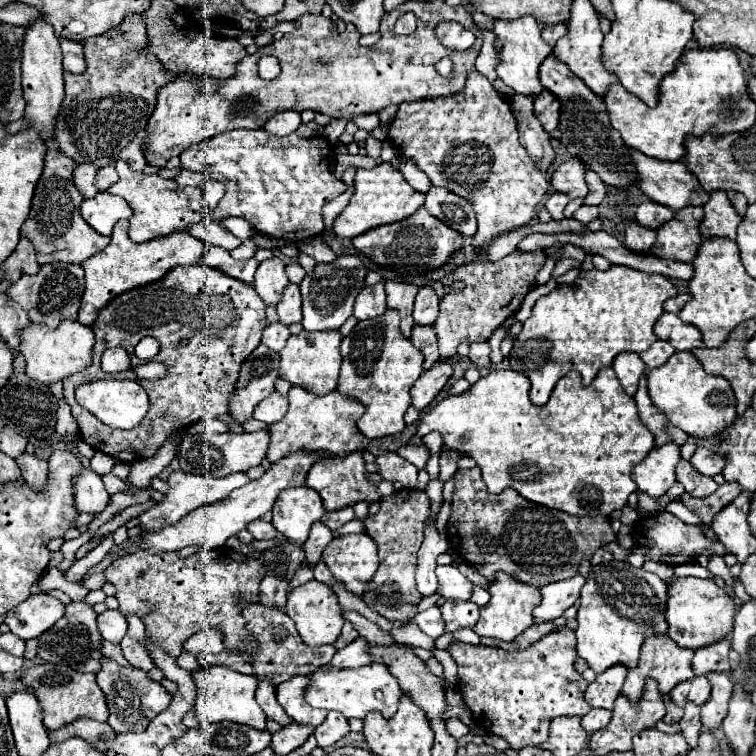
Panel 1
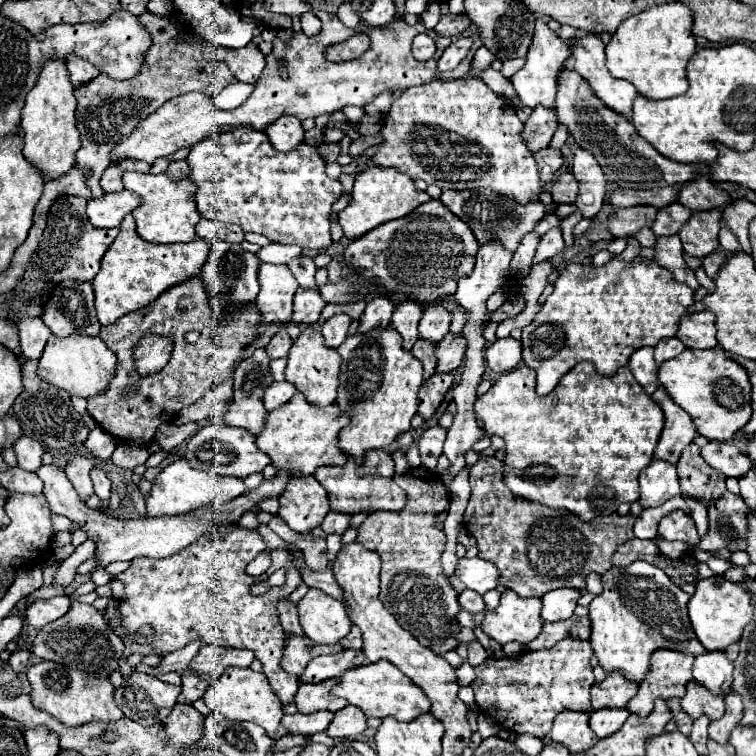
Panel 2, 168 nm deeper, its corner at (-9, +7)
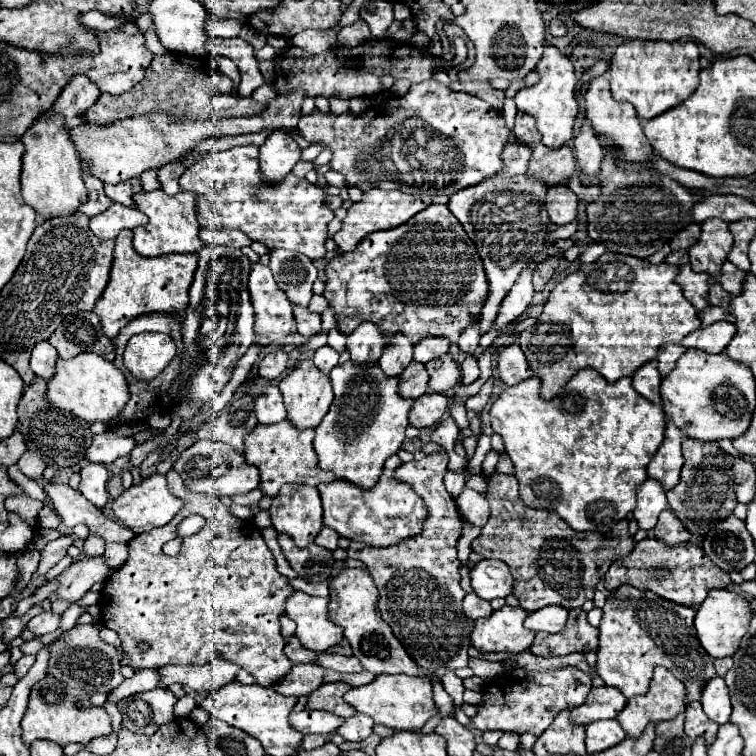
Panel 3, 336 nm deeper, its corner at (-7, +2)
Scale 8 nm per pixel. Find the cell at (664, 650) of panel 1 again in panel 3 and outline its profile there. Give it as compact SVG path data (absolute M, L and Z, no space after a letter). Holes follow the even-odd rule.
M654 667L654 677L646 695L630 699L616 717L628 737L638 737L650 721L674 719L686 709L686 687L666 667Z

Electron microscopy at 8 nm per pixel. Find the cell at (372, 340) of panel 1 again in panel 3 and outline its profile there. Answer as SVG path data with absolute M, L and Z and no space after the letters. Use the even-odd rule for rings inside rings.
M346 361L330 371L334 403L322 423L316 427L314 451L322 469L332 471L338 479L350 479L360 487L372 487L382 473L382 463L394 455L406 435L408 413L414 399L404 399L398 391L400 377L388 377L378 363L354 365Z

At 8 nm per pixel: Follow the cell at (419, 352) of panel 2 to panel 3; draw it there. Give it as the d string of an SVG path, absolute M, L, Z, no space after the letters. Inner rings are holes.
M412 361L406 371L402 371L402 395L418 399L428 391L428 373L426 367L418 361Z

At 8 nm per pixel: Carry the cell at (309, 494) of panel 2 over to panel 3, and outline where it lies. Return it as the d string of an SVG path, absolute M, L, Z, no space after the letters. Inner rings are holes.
M288 483L272 499L272 527L286 533L298 547L308 547L322 529L322 503L316 487Z

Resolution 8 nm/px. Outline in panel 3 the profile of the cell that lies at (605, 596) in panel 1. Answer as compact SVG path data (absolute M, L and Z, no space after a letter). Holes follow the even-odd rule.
M620 585L612 595L606 597L604 615L600 621L600 645L598 645L598 661L596 671L604 679L606 685L616 687L624 693L626 699L642 695L648 691L652 679L652 667L662 665L670 669L680 681L684 681L688 695L686 701L696 701L700 695L702 683L716 675L710 655L698 643L692 619L694 609L674 603L662 601L656 593L634 589L632 585Z

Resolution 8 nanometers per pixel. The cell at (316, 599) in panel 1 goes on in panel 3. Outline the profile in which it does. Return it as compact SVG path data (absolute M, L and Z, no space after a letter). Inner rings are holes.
M302 591L290 595L286 603L286 615L298 625L296 637L310 651L326 651L340 643L344 637L342 627L330 621L330 597L314 597Z

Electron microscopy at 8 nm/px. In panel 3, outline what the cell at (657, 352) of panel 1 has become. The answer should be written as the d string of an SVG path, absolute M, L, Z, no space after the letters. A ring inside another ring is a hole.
M666 343L658 349L658 371L660 375L668 375L674 367L674 363L678 361L678 357L686 351L686 347L682 347L680 343Z

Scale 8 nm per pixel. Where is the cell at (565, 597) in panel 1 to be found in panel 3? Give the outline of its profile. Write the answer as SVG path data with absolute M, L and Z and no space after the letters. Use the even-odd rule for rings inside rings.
M548 605L548 607L542 607L528 615L526 627L534 633L538 633L538 631L558 633L566 625L566 619L568 619L568 609L558 607L558 605Z

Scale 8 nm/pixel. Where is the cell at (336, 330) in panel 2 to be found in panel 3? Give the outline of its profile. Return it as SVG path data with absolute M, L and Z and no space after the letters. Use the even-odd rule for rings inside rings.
M324 345L324 347L316 349L316 353L314 353L314 365L316 365L322 373L328 375L330 369L338 365L338 357L340 357L340 353L338 353L336 349Z

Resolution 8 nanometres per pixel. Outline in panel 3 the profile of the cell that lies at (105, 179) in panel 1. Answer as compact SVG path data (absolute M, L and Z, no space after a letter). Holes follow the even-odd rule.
M134 177L134 179L128 179L124 183L118 183L118 185L104 185L104 191L112 201L118 201L118 203L130 207L130 205L134 205L132 195L142 191L142 183L138 177Z

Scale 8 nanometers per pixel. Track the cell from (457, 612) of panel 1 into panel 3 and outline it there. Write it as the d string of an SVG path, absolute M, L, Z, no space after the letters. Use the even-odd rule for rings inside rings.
M468 593L464 597L464 615L468 619L478 619L478 617L488 617L492 613L492 607L488 601L480 599L478 595L474 593Z

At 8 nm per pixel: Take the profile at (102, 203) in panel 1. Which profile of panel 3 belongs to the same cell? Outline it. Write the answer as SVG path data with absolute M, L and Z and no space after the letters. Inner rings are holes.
M114 203L108 211L90 219L90 229L98 239L114 239L122 229L134 229L146 225L146 215L138 207L124 207Z

